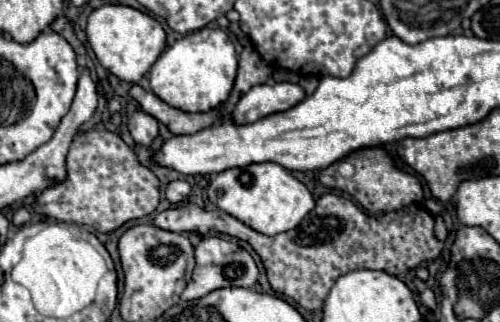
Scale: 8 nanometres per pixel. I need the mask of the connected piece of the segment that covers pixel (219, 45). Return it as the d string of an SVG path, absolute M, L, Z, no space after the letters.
M201 28L167 48L149 70L151 90L169 106L183 112L209 112L223 104L237 74L235 48L221 28Z

